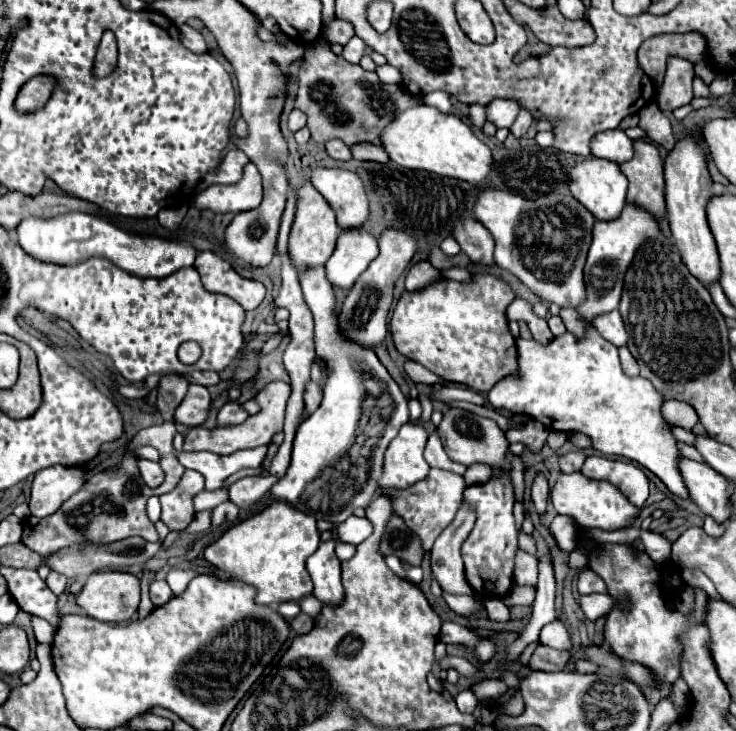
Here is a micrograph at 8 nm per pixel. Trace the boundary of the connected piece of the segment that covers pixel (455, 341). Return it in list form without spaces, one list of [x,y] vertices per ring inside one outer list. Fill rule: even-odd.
[[[486,271],[472,273],[468,283],[440,279],[420,291],[404,291],[390,319],[390,333],[396,349],[406,359],[424,365],[428,371],[438,375],[446,383],[462,383],[478,393],[488,393],[492,385],[506,377],[518,375],[518,351],[516,339],[508,329],[506,309],[514,301],[514,291],[496,275]]]

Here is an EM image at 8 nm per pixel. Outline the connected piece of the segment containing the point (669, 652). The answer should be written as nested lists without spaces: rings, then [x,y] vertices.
[[[604,543],[596,551],[588,555],[588,565],[606,581],[608,593],[614,597],[628,597],[632,601],[632,609],[628,613],[620,613],[614,609],[604,625],[604,639],[606,647],[618,655],[624,661],[640,663],[646,669],[654,671],[660,685],[656,687],[644,687],[638,685],[644,697],[648,697],[648,703],[652,709],[658,705],[660,699],[670,695],[670,685],[680,677],[680,643],[678,633],[686,631],[692,623],[702,623],[706,613],[706,593],[702,589],[696,591],[696,609],[692,615],[682,615],[678,611],[670,611],[664,605],[664,589],[660,589],[660,567],[654,563],[646,553],[634,555],[628,545],[616,545],[616,543]]]

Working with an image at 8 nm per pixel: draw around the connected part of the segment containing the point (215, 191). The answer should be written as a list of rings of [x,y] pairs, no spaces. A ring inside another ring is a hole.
[[[254,163],[244,167],[244,175],[234,185],[212,185],[195,197],[199,209],[212,209],[214,213],[242,213],[260,205],[262,177]]]

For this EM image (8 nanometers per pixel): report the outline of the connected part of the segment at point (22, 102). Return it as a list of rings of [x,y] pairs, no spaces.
[[[34,77],[30,79],[20,95],[18,95],[18,109],[20,111],[34,111],[46,105],[50,99],[50,93],[54,89],[54,79],[52,77]]]

